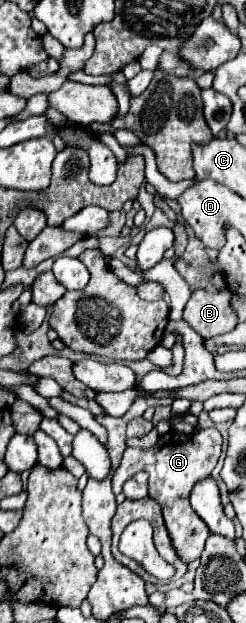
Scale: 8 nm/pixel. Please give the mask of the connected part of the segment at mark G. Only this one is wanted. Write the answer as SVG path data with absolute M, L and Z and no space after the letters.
M214 427L196 429L190 435L184 435L184 433L178 433L178 431L168 431L166 435L160 435L154 449L146 449L146 457L142 453L138 453L140 449L128 447L124 451L120 467L116 469L116 473L112 477L114 493L120 493L124 481L130 479L130 475L134 475L136 471L146 471L150 475L148 497L152 497L154 501L160 503L168 533L172 537L172 543L174 543L174 547L178 551L178 555L188 563L202 555L204 543L206 543L206 539L210 535L204 521L190 507L188 497L190 497L192 485L196 485L196 481L204 479L216 467L218 457L220 457L220 447L222 447L222 435Z

